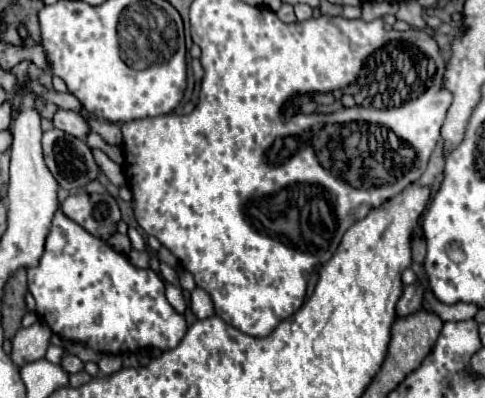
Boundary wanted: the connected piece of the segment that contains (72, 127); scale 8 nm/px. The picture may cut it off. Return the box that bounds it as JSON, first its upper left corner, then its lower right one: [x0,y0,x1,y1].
[53,110,89,140]

